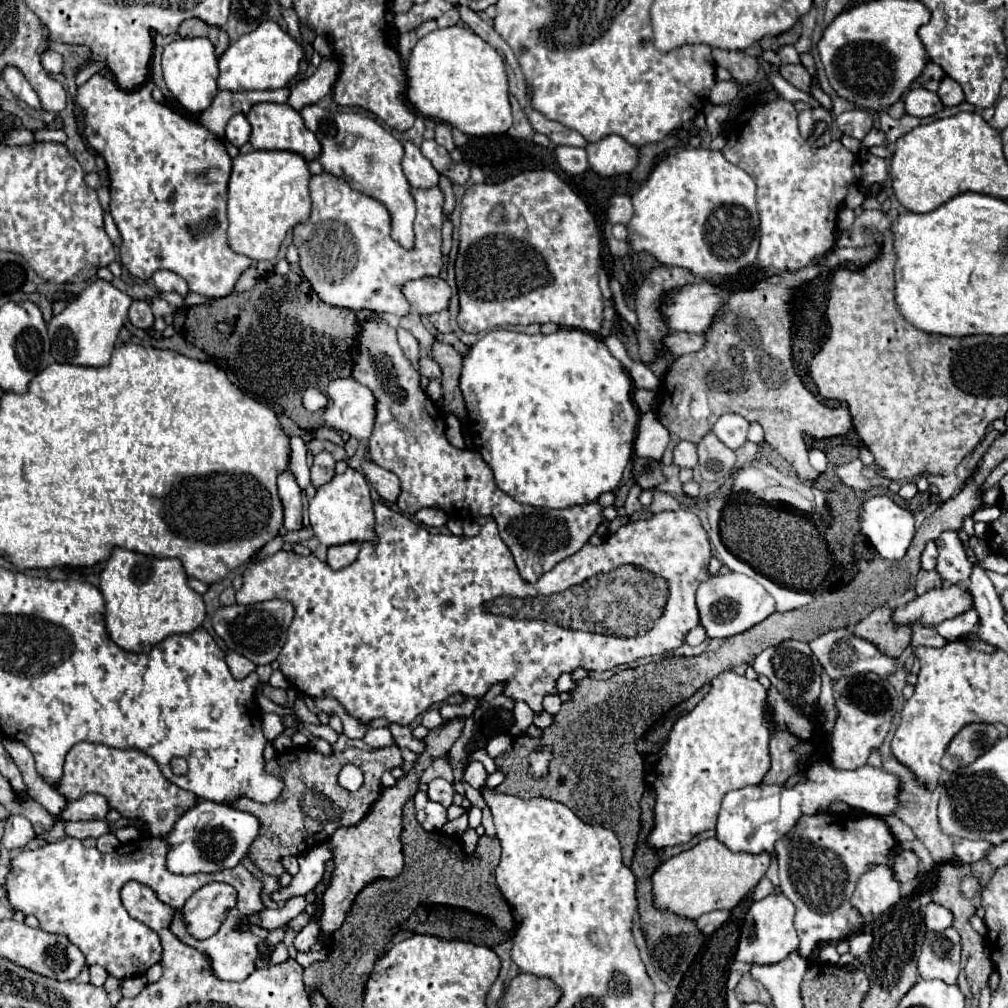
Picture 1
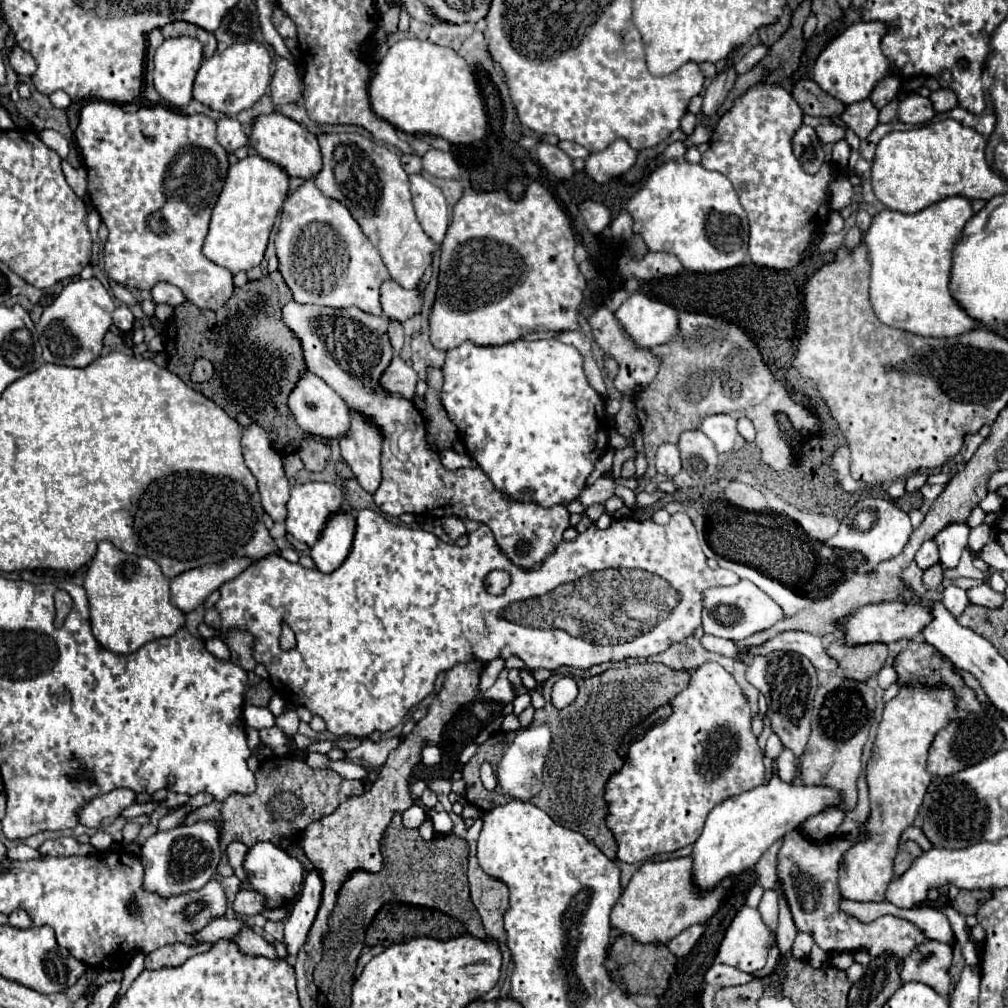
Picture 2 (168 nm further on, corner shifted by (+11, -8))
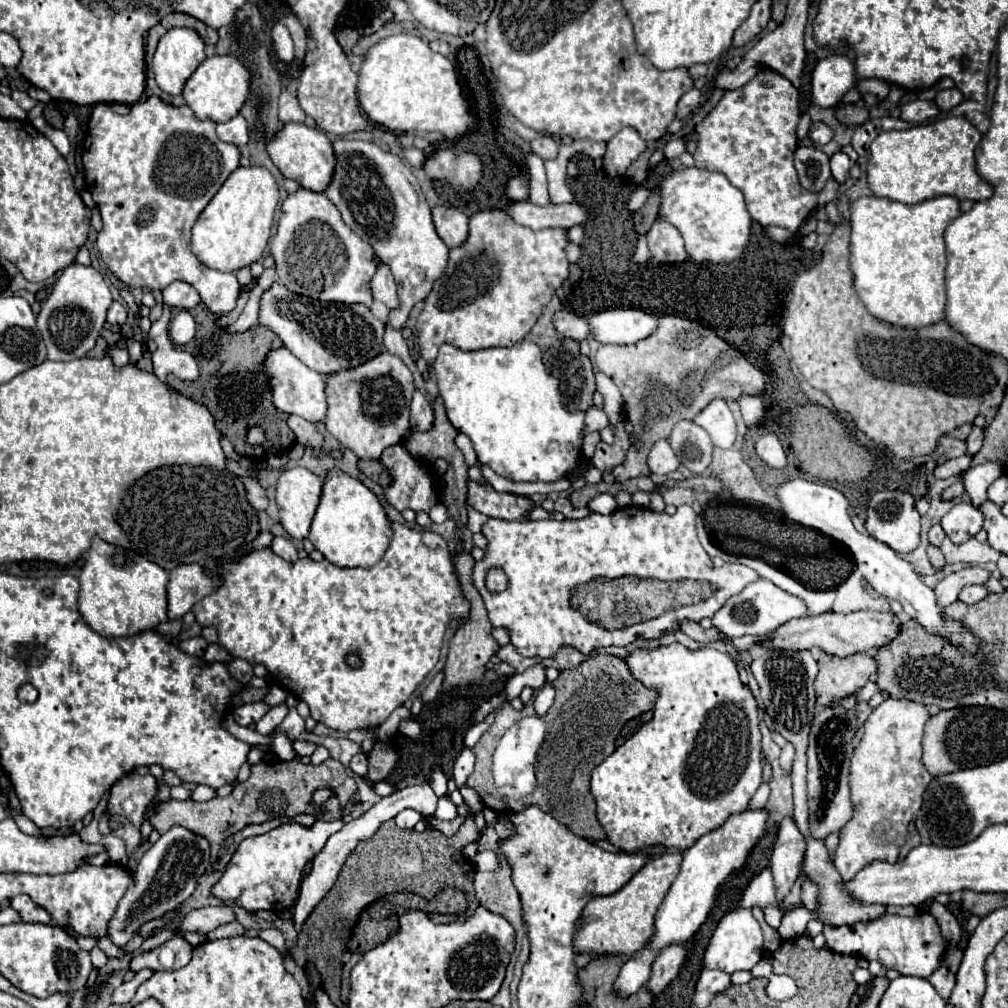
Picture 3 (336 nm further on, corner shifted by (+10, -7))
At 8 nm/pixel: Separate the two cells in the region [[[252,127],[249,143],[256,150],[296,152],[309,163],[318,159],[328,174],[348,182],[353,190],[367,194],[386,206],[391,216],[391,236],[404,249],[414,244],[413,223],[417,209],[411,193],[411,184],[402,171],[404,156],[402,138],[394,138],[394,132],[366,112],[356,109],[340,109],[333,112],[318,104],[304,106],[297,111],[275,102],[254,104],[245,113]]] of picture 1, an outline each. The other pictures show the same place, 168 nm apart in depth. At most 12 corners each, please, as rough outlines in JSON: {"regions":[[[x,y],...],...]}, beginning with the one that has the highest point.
{"regions":[[[288,104],[245,113],[256,150],[296,152],[309,163],[320,142]],[[299,110],[328,174],[386,206],[414,244],[402,138],[366,112]]]}

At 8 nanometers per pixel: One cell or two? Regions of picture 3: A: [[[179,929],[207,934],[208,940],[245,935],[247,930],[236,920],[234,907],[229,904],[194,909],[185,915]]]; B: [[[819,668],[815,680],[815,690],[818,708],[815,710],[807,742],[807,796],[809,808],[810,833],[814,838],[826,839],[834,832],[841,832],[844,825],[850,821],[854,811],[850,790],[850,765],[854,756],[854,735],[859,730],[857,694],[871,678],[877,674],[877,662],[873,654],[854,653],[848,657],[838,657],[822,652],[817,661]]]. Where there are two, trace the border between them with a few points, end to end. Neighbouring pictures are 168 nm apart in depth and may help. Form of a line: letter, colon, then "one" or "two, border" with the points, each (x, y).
A: two, border (235, 920), (231, 920), (226, 924), (220, 924), (207, 934)
B: two, border (857, 693), (854, 692), (843, 697), (837, 697), (829, 705), (818, 707)

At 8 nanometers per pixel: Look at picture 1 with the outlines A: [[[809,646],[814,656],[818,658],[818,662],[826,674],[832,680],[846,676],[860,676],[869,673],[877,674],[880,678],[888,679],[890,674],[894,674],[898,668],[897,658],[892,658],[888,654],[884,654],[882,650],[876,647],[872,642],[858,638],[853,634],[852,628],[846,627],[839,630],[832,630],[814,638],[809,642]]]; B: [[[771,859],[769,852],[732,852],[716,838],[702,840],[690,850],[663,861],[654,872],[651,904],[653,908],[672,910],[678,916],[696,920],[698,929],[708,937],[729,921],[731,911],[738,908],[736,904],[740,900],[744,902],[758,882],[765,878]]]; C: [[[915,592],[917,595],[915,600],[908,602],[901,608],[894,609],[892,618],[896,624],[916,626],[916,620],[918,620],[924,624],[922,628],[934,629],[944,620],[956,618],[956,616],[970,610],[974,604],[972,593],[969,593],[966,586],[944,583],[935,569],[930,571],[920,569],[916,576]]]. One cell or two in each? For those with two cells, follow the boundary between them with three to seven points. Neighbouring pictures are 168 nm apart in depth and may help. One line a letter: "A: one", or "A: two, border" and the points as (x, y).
A: one
B: two, border (731, 910), (726, 908), (712, 909), (703, 913), (696, 920)
C: two, border (945, 584), (928, 589), (917, 596)

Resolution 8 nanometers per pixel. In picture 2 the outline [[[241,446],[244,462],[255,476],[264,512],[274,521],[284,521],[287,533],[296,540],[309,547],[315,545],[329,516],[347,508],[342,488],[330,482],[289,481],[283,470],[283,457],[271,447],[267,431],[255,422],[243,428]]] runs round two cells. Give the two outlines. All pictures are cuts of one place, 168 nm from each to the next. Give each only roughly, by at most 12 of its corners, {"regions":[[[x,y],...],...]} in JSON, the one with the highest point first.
{"regions":[[[255,422],[243,428],[244,462],[264,512],[285,521],[291,481]],[[291,482],[286,531],[315,545],[331,514],[347,508],[342,488]]]}

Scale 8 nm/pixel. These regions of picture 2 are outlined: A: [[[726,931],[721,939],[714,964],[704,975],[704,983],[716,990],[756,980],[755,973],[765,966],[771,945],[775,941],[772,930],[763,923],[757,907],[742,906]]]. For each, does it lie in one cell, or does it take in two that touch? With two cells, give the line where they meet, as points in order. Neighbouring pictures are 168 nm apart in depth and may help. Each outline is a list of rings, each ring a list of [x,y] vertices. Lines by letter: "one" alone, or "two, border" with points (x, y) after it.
A: two, border (714, 963), (725, 963), (754, 974)

